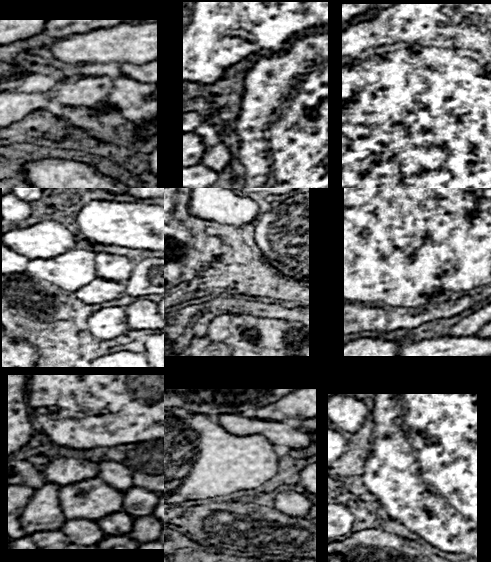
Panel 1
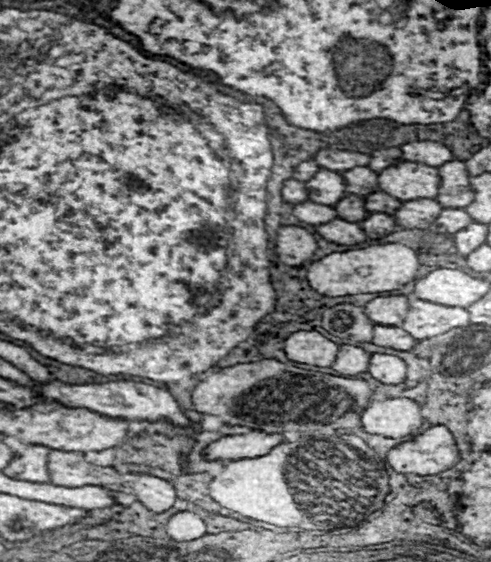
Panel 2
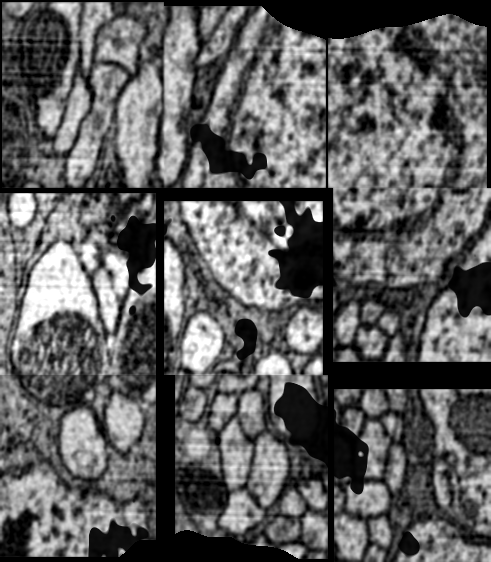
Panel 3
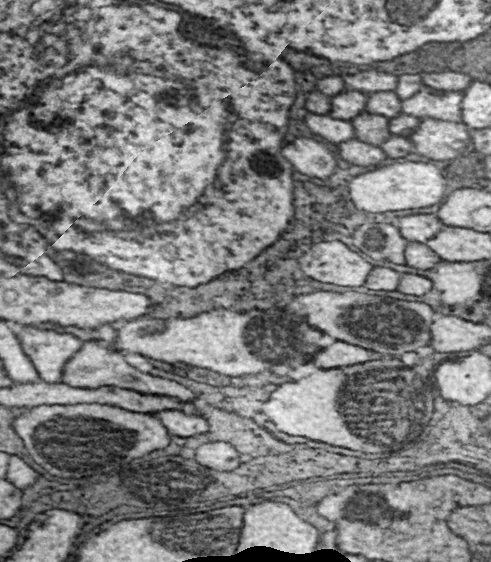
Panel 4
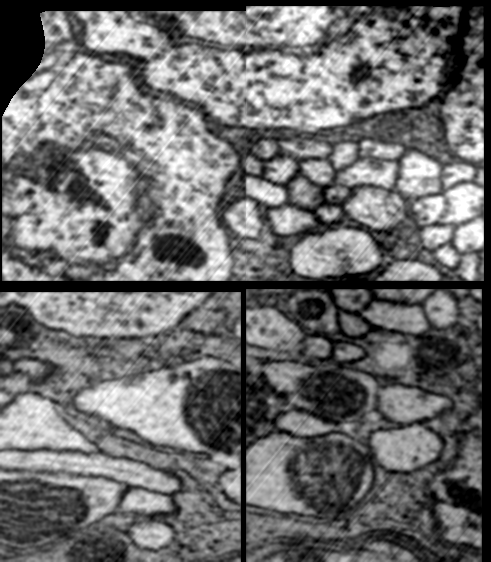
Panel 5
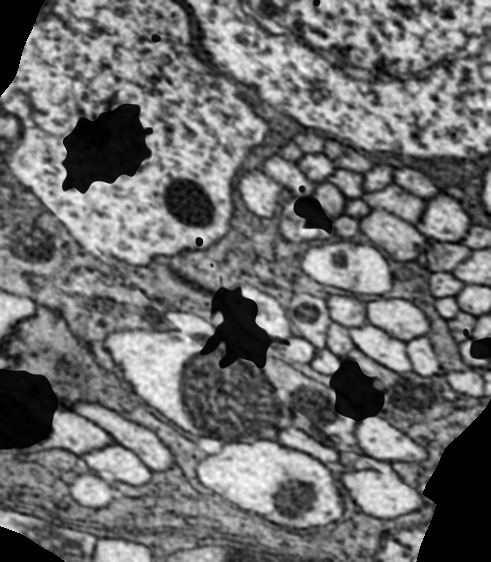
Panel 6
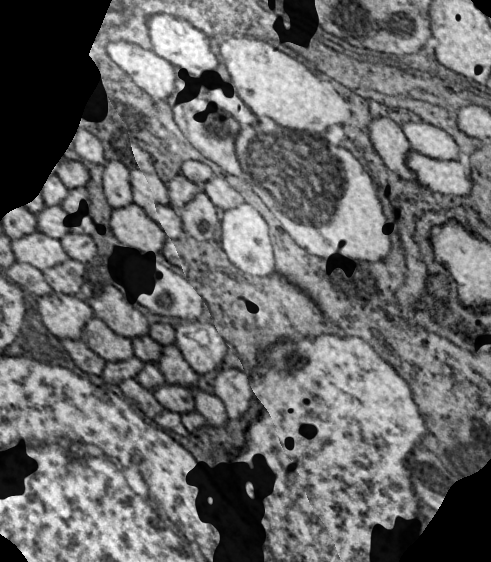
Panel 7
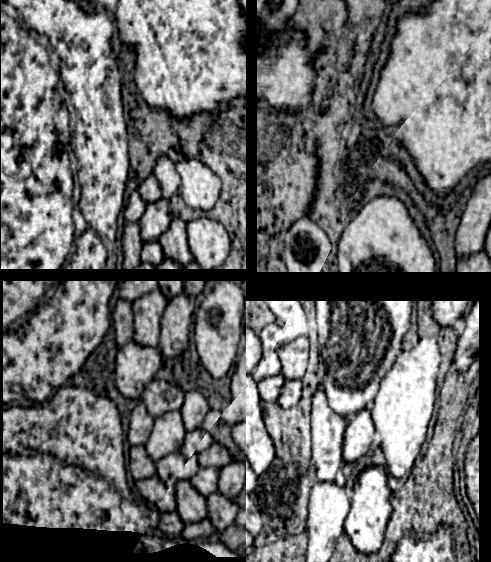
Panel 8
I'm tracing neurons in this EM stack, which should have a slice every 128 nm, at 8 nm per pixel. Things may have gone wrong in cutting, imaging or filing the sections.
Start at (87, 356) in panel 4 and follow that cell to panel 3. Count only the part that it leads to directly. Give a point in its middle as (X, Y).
(106, 81)

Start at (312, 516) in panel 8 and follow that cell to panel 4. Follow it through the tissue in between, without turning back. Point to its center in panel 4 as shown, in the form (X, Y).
(450, 335)

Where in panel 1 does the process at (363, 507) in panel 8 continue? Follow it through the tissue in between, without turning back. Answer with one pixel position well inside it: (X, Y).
(210, 201)

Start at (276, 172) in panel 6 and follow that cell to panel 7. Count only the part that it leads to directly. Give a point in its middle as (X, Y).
(211, 407)

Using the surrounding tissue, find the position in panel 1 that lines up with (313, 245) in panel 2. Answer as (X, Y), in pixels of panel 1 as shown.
(336, 414)

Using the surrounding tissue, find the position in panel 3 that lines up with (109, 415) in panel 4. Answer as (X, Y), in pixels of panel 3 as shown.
(69, 93)

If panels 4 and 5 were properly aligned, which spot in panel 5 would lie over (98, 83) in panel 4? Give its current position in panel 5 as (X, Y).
(70, 129)

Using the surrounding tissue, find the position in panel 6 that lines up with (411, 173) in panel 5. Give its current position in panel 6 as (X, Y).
(446, 219)

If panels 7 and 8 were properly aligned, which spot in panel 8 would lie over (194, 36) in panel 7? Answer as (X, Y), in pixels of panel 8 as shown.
(386, 493)

